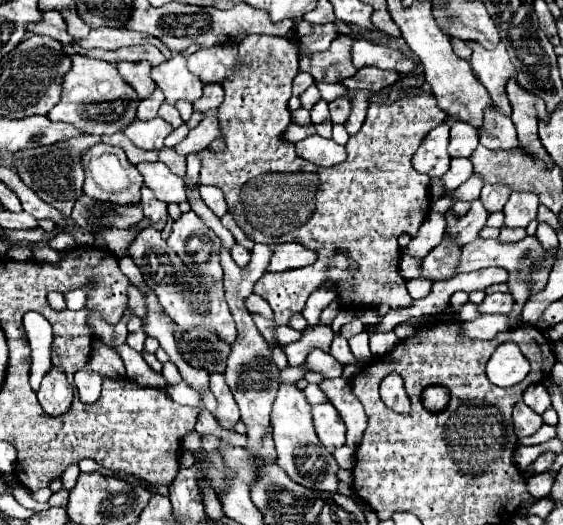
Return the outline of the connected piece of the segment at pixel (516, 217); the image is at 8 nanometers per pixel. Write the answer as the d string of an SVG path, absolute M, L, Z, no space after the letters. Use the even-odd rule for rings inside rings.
M511 193L509 201L503 207L505 215L505 227L517 229L517 227L527 227L529 221L535 219L539 207L539 199L531 193Z

